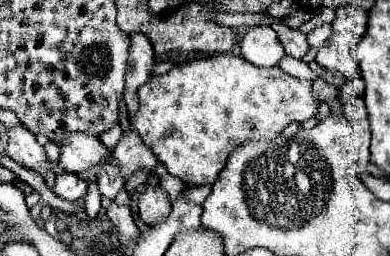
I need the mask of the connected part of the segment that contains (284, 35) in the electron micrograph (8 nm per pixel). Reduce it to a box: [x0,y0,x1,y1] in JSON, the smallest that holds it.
[271,21,309,59]

